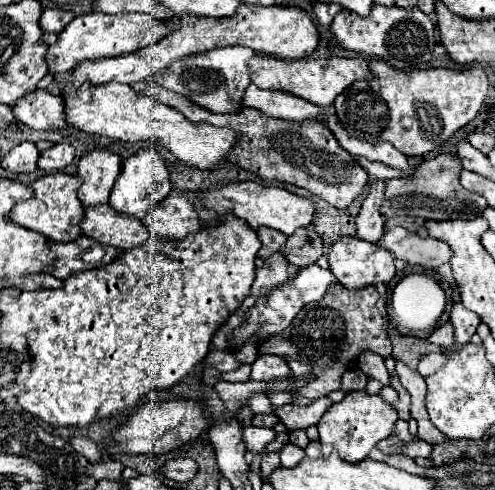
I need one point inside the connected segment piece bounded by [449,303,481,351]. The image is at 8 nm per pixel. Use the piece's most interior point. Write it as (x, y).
(465, 322)

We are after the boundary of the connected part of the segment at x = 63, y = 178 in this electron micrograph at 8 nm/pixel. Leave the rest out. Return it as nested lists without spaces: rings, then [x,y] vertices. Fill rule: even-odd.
[[[49,173],[39,177],[33,183],[33,197],[27,201],[19,201],[13,211],[11,211],[11,221],[25,227],[25,229],[35,229],[51,241],[73,241],[81,237],[81,219],[83,219],[83,205],[77,199],[77,189],[81,187],[81,179],[75,175],[67,173]]]

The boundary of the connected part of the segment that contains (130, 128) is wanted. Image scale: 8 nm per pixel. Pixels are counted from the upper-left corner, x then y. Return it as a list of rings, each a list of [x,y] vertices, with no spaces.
[[[88,83],[73,95],[62,95],[65,103],[65,119],[69,119],[73,127],[93,135],[105,135],[111,139],[127,139],[127,143],[139,143],[149,137],[155,137],[163,147],[167,147],[181,163],[207,169],[225,159],[225,153],[235,147],[239,135],[231,129],[213,127],[207,123],[191,123],[177,109],[161,105],[145,95],[137,95],[129,85],[123,83],[105,83],[91,85]]]

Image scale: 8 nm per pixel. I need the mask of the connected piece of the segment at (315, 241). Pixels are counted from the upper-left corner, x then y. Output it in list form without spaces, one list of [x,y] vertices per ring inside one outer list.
[[[303,227],[303,229],[297,229],[293,237],[287,239],[281,253],[291,265],[307,267],[323,255],[323,241],[313,227]]]

